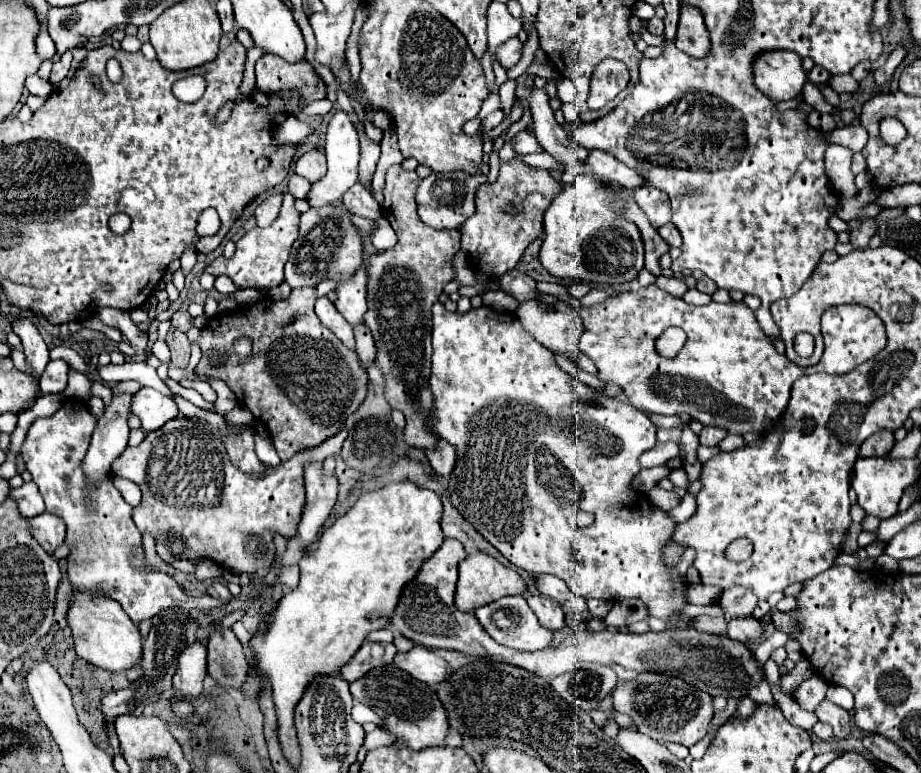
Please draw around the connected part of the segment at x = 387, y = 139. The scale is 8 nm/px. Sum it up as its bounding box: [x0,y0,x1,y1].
[373,127,403,193]

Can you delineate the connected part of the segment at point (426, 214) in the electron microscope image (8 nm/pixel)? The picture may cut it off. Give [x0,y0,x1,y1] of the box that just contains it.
[417,171,487,229]

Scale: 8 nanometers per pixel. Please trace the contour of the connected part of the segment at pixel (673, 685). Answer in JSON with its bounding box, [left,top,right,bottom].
[611,671,713,747]

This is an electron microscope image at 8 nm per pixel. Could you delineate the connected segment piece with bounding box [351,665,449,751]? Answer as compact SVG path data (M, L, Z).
M385 665L369 671L367 675L351 683L351 695L355 701L369 705L375 713L383 715L383 721L387 721L387 729L399 737L397 745L407 745L415 751L433 745L445 745L449 723L445 709L437 699L437 693L429 685L401 671L399 667Z

